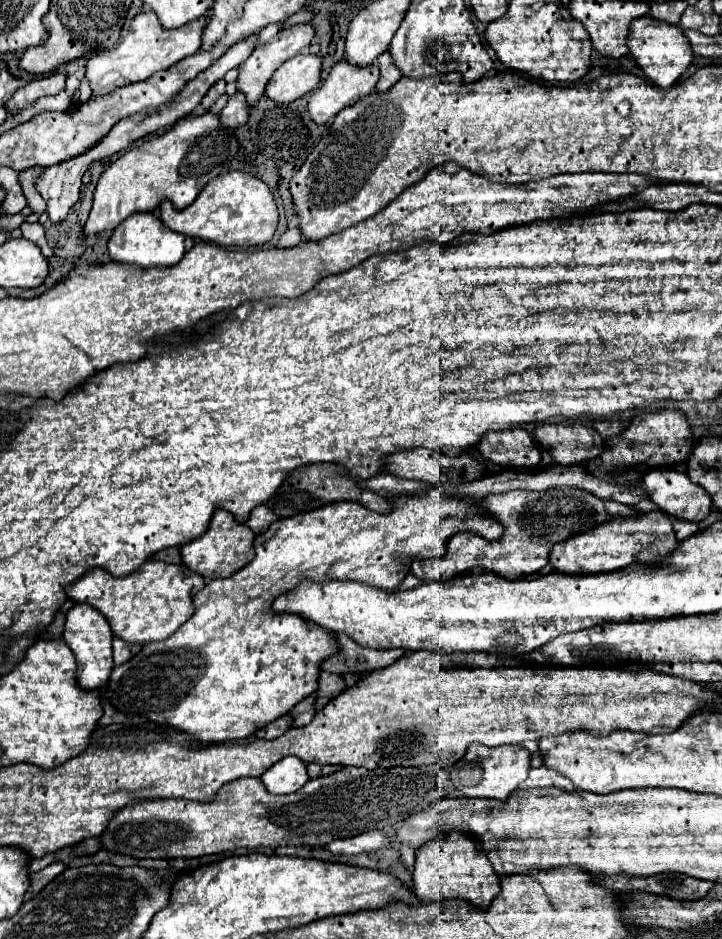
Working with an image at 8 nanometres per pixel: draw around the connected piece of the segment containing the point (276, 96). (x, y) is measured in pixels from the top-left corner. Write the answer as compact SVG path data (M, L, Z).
M296 54L286 60L266 86L266 96L274 102L294 102L314 90L320 82L320 56Z

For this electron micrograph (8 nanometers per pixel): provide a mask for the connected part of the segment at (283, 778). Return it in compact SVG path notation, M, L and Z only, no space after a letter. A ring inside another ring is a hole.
M296 756L282 758L272 768L268 768L260 780L270 794L294 794L308 782L306 764Z

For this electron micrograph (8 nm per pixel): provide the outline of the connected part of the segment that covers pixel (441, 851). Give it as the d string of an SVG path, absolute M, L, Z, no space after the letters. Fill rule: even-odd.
M450 832L446 836L434 838L432 842L426 842L416 852L412 882L414 882L414 894L418 896L418 900L440 900L440 897L446 897L452 898L447 900L466 900L476 908L488 908L490 900L498 896L500 878L494 872L484 852L456 852L456 856L454 854L448 856L448 852L454 852L456 848L452 844L464 838L466 836L462 832Z

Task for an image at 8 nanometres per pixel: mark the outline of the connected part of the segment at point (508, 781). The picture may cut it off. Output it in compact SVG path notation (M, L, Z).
M468 746L462 760L458 760L452 766L452 780L456 788L462 790L468 798L494 798L494 800L506 800L512 790L516 790L526 778L530 770L530 752L522 746Z

